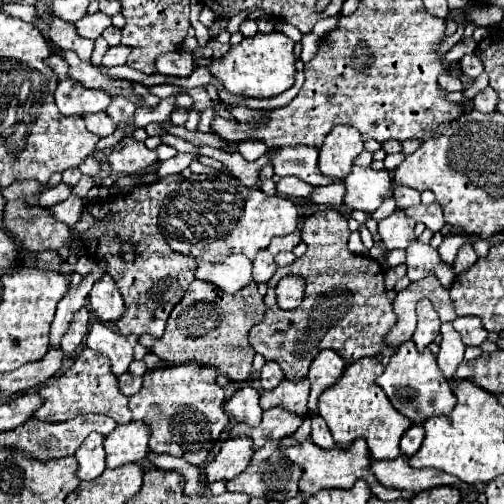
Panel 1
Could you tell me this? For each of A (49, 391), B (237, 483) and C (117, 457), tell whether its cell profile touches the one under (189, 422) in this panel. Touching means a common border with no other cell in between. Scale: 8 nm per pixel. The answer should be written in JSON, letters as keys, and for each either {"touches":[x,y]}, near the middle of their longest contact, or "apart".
{"A":{"touches":[129,409]},"B":"apart","C":{"touches":[149,433]}}

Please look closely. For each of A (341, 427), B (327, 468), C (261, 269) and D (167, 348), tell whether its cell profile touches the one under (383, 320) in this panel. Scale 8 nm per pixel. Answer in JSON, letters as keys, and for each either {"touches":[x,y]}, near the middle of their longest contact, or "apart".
{"A":{"touches":[362,357]},"B":"apart","C":{"touches":[272,275]},"D":{"touches":[254,324]}}

